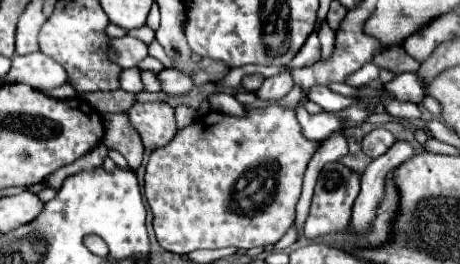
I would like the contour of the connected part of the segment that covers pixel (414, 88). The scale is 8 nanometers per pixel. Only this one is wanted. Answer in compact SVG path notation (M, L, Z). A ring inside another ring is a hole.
M411 71L395 75L381 89L385 93L389 93L391 97L395 97L397 101L403 101L403 103L415 103L415 105L419 105L423 101L423 97L425 97L425 85L421 83L419 75L411 73Z

